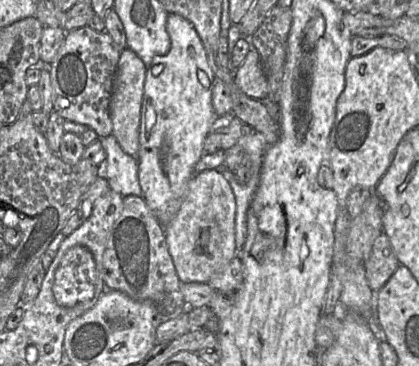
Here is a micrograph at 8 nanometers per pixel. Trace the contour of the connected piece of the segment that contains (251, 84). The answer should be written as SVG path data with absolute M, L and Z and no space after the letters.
M251 46L242 65L234 71L237 87L248 97L264 100L268 96L268 82L258 51Z

